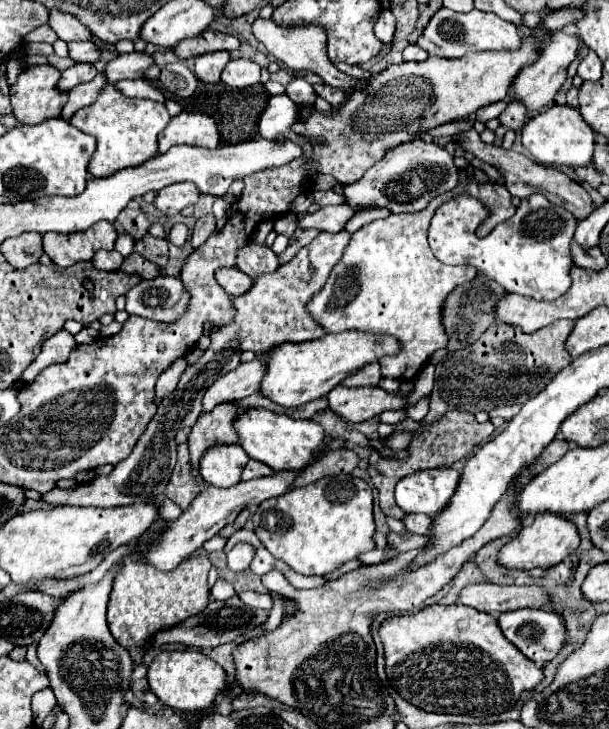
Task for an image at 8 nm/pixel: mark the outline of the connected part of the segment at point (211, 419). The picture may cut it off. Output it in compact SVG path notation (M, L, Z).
M223 403L215 407L211 413L203 413L189 433L189 451L193 473L199 475L199 459L203 453L217 443L237 443L237 433L233 427L233 419L241 413L233 403Z

